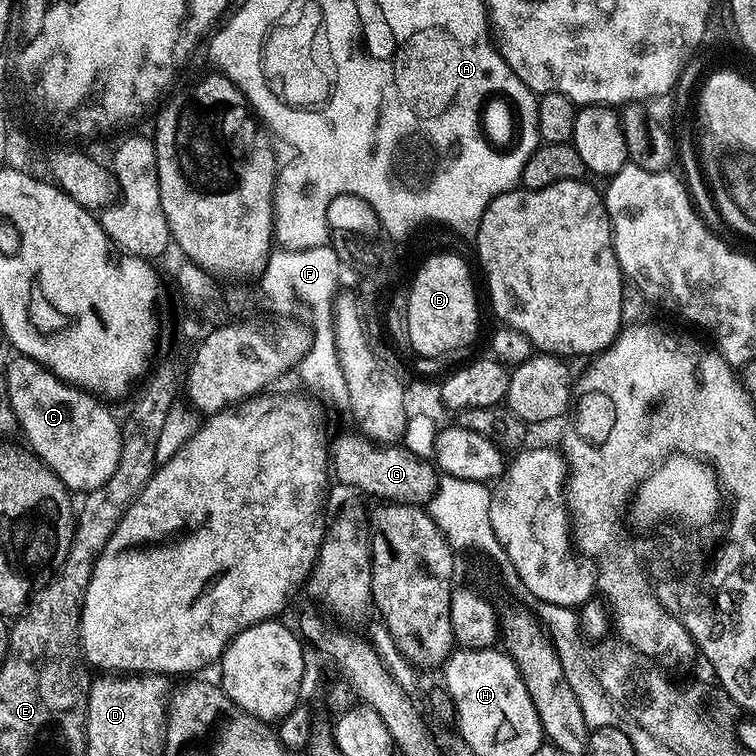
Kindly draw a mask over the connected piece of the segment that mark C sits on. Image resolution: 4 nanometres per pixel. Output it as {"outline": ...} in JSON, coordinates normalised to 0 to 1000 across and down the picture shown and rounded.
{"outline":[[[25,468],[17,472],[11,481],[11,488],[3,492],[3,501],[11,508],[16,546],[21,549],[25,570],[32,570],[30,581],[36,591],[41,593],[49,606],[97,652],[123,651],[140,638],[140,632],[146,632],[146,627],[151,627],[156,616],[156,606],[161,595],[160,557],[152,556],[147,542],[138,536],[142,533],[123,520],[102,513],[98,508],[89,508],[86,503],[73,497],[65,487],[56,485],[49,476]]]}

